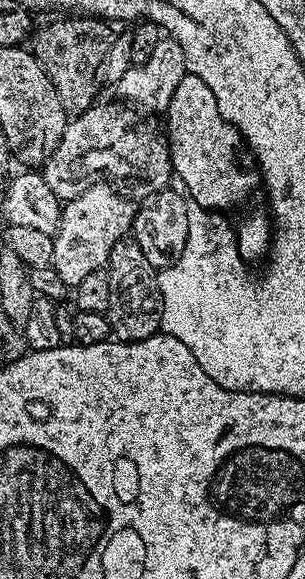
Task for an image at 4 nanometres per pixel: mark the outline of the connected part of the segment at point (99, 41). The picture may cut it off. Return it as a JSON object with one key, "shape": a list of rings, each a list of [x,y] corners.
{"shape":[[[60,17],[57,23],[48,23],[30,42],[30,50],[42,65],[46,77],[56,90],[69,116],[80,115],[97,102],[96,86],[102,80],[104,64],[111,51],[114,31],[103,18],[97,17]]]}

